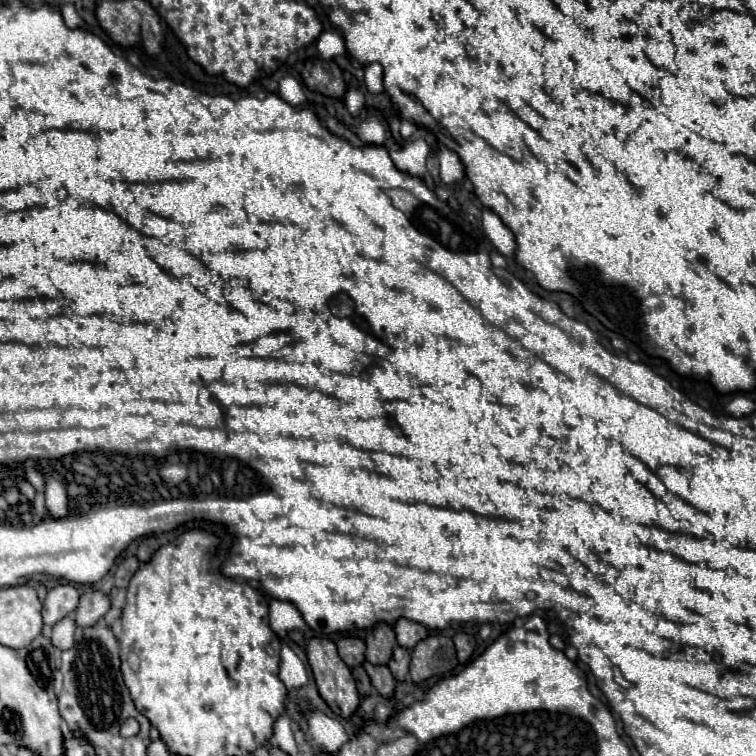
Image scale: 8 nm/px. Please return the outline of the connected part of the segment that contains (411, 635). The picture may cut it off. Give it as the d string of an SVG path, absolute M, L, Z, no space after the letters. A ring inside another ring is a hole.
M405 617L395 621L395 633L397 633L397 643L405 649L413 649L421 639L425 639L429 635L425 625L405 619Z

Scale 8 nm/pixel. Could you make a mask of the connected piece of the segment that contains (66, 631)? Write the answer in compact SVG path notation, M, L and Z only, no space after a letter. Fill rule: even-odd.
M67 617L67 619L61 619L59 623L55 623L53 635L51 635L53 645L59 649L73 647L75 645L75 629L77 629L77 623L73 617Z

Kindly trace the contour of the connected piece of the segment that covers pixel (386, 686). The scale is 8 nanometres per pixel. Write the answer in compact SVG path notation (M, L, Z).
M367 661L363 663L363 667L365 667L367 675L371 677L373 687L375 687L381 695L391 697L391 695L393 695L393 687L395 687L395 677L391 675L389 667L387 667L387 665L379 665L379 667L375 667L373 663L367 663Z

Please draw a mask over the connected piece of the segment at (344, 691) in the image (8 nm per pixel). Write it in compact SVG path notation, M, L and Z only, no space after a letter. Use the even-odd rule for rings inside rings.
M313 637L305 651L321 697L337 715L349 717L359 705L359 693L351 669L339 659L337 645L327 637Z

